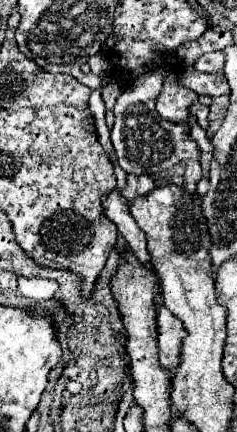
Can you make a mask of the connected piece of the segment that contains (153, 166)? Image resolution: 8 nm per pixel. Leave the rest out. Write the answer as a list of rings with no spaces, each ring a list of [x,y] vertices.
[[[156,68],[132,80],[126,90],[118,96],[114,104],[114,128],[112,128],[112,144],[120,162],[120,168],[128,174],[162,174],[172,170],[178,162],[186,160],[186,176],[184,186],[186,192],[196,194],[196,184],[200,176],[198,164],[198,146],[188,134],[188,124],[172,124],[156,116]]]

